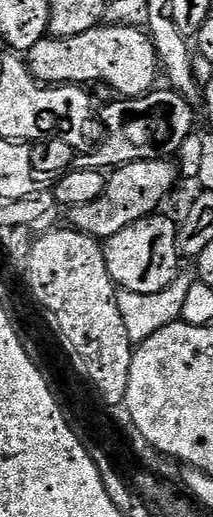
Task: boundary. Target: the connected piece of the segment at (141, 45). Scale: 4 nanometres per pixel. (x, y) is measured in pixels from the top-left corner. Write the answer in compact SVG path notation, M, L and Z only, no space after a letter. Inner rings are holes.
M107 23L94 30L86 30L86 34L74 34L74 38L58 38L49 34L26 53L26 63L34 78L43 85L91 86L101 80L124 98L144 96L153 91L157 87L156 71L160 72L162 68L152 37L143 27Z

